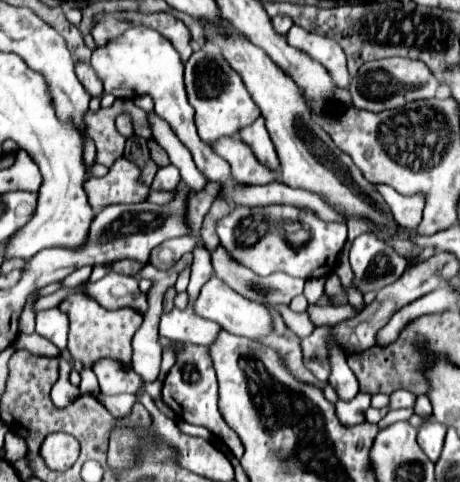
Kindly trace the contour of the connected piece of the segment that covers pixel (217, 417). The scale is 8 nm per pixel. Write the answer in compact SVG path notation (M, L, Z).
M182 344L176 352L176 362L170 368L166 380L164 380L164 390L162 390L162 400L186 422L206 426L214 436L218 436L236 458L242 458L242 442L236 438L236 432L224 422L218 402L216 402L216 374L212 370L212 360L208 358L208 348L198 346L198 344Z

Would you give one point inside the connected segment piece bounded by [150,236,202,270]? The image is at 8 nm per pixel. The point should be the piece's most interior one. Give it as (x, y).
(164, 256)

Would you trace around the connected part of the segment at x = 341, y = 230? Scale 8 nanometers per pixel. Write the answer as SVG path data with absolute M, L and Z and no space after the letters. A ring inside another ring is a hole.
M238 206L216 224L216 232L226 252L254 274L270 276L272 272L286 272L304 280L330 274L346 242L346 224L320 222L310 210L294 210L294 206ZM260 226L264 232L258 238Z

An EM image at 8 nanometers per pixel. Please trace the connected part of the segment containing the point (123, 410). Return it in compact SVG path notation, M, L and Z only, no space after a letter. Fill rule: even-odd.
M118 394L118 396L102 396L102 400L100 400L108 410L110 410L110 414L114 414L116 418L120 418L120 416L124 416L124 414L128 414L130 412L130 408L132 408L132 404L136 402L136 396L134 394Z

